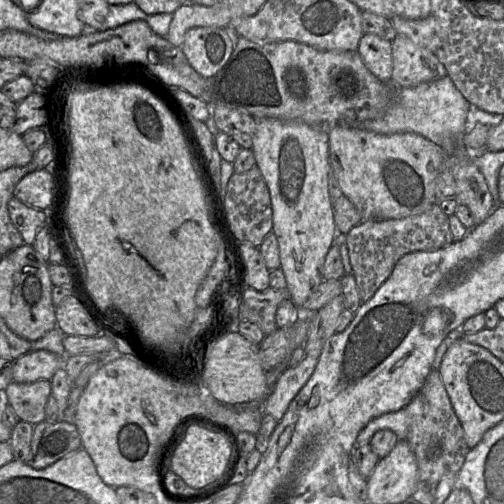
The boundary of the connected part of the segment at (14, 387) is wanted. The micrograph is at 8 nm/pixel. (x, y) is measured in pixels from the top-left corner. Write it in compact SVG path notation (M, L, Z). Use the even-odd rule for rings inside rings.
M42 379L33 383L11 381L5 389L5 401L19 421L36 425L45 420L45 406L51 395L51 382Z

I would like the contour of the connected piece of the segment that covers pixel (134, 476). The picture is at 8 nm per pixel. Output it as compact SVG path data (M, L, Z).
M132 355L121 356L117 359L103 363L99 366L97 371L89 379L87 385L83 388L83 392L79 398L76 407L73 423L75 424L79 432L82 448L86 450L86 452L91 457L99 477L105 484L113 488L117 488L120 486L133 486L145 492L156 493L156 495L160 498L161 496L159 495L158 491L158 478L161 467L162 452L170 442L173 427L178 422L178 420L181 417L193 412L202 413L215 420L221 421L229 425L236 432L246 431L254 435L258 434L259 432L263 416L262 408L260 405L225 405L223 403L218 402L214 397L212 397L208 392L206 392L199 383L197 385L190 385L186 383L182 384L172 381L169 378L159 375L154 371L144 367Z

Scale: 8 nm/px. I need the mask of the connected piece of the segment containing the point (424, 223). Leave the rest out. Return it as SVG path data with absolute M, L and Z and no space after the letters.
M434 204L428 211L402 219L371 220L353 227L346 245L362 303L370 300L391 275L397 262L417 251L435 251L453 243L449 217Z

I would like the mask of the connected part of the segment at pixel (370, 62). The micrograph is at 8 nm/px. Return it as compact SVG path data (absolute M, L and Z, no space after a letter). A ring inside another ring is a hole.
M363 34L358 52L367 69L383 83L392 83L392 42L375 34Z

